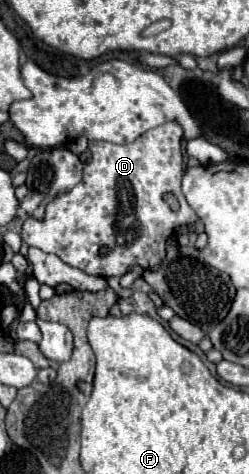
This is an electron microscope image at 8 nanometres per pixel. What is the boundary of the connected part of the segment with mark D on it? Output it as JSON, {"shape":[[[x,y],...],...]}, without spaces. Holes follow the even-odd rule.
{"shape":[[[165,122],[123,146],[89,142],[91,162],[85,164],[83,180],[47,204],[43,222],[25,220],[21,232],[23,242],[59,256],[65,264],[91,276],[123,276],[133,266],[157,270],[165,258],[167,240],[175,230],[197,222],[197,214],[181,194],[181,178],[185,174],[181,140],[181,126]],[[167,192],[179,200],[177,212],[171,212],[163,200]],[[101,246],[111,248],[105,258],[99,256]]]}

